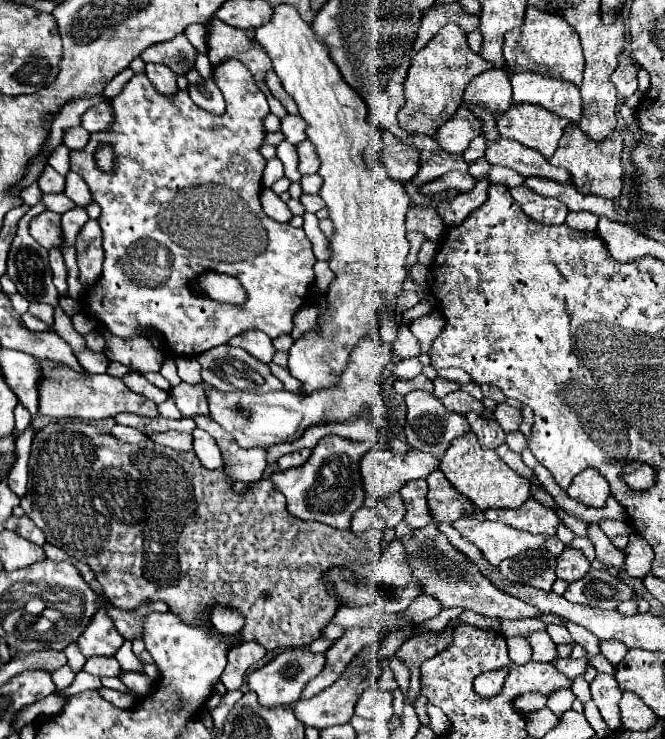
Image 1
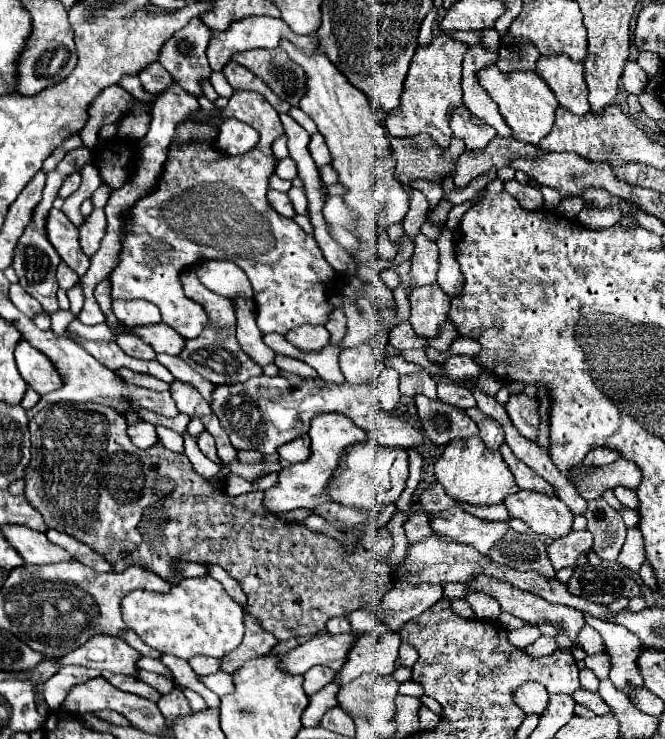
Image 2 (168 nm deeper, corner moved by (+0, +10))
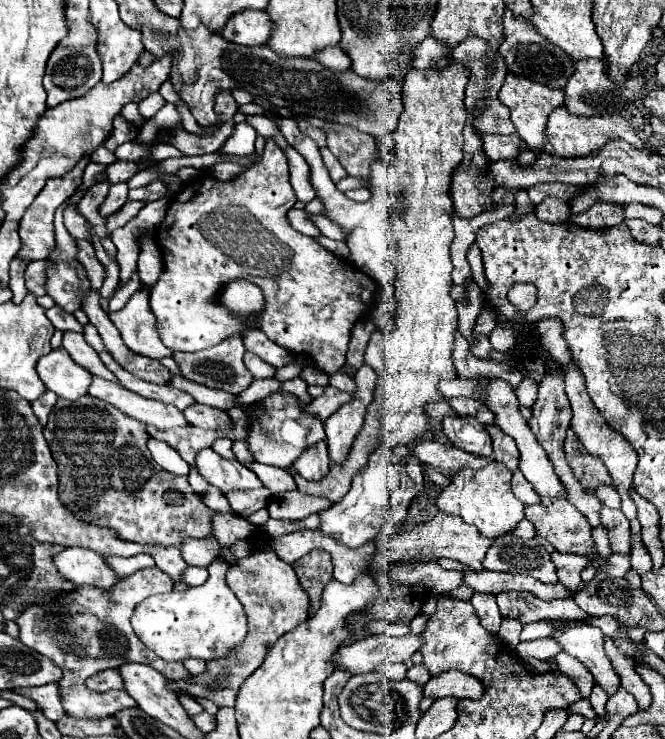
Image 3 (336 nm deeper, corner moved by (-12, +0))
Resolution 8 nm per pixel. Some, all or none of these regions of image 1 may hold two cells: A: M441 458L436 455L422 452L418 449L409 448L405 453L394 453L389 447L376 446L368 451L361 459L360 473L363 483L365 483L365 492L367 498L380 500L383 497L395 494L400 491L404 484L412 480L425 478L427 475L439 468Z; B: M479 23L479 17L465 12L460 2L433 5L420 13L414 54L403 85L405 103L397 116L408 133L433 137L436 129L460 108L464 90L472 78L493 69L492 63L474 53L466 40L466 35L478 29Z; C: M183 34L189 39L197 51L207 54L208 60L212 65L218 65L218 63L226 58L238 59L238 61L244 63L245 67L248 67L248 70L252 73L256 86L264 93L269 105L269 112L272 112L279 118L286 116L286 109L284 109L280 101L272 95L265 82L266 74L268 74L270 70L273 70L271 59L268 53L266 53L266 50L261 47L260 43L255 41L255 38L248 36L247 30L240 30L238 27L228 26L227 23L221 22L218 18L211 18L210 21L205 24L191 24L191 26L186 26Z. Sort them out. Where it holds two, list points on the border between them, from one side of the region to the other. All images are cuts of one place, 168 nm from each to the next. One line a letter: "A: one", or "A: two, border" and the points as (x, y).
A: one
B: two, border (466, 34), (457, 24), (446, 23), (414, 53)
C: two, border (205, 24), (205, 46), (207, 53)

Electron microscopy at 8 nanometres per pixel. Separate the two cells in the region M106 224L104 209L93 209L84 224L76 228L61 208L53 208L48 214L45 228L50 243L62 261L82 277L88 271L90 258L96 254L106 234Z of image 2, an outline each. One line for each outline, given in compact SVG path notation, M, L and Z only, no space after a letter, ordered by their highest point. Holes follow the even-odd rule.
M61 208L50 210L46 222L46 232L50 243L69 269L82 277L90 266L90 258L79 243L79 228L62 213Z
M95 208L79 228L79 243L89 258L98 251L101 239L106 234L106 224L107 217L105 217L104 209Z

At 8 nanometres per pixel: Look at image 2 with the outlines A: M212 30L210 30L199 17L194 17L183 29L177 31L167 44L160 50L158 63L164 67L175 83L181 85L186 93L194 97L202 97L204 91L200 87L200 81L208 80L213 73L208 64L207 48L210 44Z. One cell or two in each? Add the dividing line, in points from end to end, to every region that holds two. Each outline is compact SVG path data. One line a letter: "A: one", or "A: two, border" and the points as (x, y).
A: one

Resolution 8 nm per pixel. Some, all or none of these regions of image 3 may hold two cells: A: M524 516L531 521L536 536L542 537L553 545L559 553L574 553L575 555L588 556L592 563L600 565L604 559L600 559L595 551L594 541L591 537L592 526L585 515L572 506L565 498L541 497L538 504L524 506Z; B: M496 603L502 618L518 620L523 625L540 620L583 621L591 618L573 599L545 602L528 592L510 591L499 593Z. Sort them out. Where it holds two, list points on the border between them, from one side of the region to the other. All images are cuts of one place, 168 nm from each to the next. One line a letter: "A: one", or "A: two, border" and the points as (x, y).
A: one
B: one

